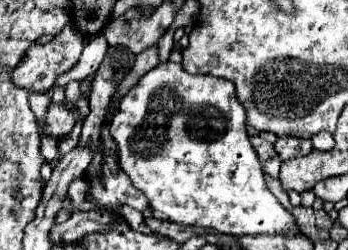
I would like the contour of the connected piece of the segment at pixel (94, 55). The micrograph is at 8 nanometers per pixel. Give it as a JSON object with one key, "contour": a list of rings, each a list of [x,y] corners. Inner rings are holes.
{"contour":[[[103,34],[88,37],[78,63],[73,69],[66,72],[66,74],[62,74],[56,80],[56,86],[64,86],[64,84],[74,80],[81,81],[90,74],[95,74],[107,52],[108,46]]]}

